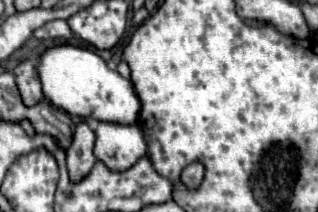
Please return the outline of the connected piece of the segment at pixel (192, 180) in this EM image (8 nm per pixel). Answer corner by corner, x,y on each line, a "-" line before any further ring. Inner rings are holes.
194,162
194,164
190,164
190,166
186,166
186,168
182,170
180,182
182,182
186,188
196,190
196,188
200,186
200,172
204,172
204,166
198,164
198,162

